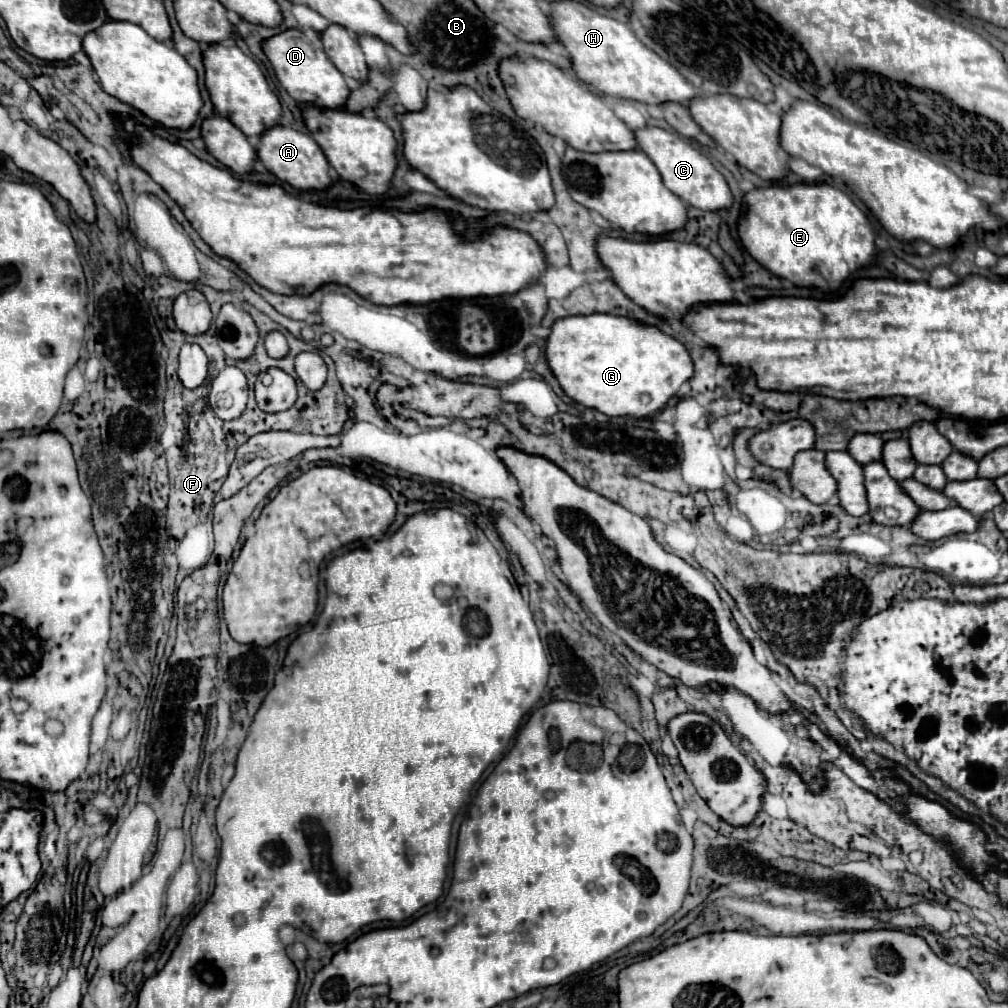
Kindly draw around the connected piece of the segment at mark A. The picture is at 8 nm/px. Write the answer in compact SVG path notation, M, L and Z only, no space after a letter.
M279 123L261 133L257 145L257 157L267 171L271 171L277 179L293 185L295 189L327 189L333 181L329 163L325 161L325 155L313 141L313 137Z

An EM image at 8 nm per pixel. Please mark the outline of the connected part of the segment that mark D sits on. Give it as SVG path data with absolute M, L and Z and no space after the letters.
M299 29L281 31L269 39L263 39L261 49L267 55L269 63L273 65L277 81L297 103L313 103L329 109L339 109L345 105L349 97L349 87L343 75L329 61L325 51L315 41L311 41L305 33L301 33Z

